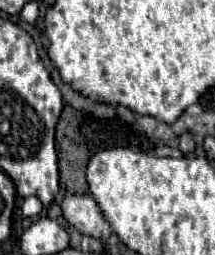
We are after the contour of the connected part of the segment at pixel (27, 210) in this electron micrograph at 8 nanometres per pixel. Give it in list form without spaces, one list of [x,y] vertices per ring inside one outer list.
[[[36,197],[24,199],[24,205],[22,205],[22,215],[24,217],[36,217],[36,215],[40,215],[40,211],[42,211],[42,203]]]

